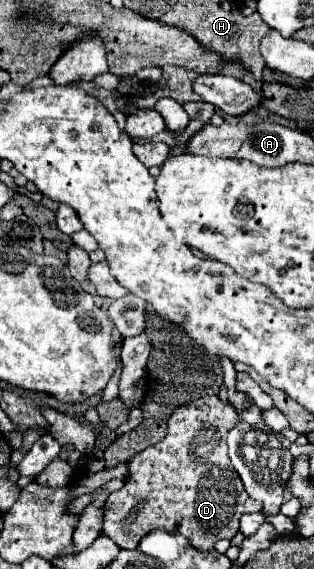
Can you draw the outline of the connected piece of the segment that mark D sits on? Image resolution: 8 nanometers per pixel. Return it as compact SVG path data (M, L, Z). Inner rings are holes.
M205 396L195 400L189 406L177 408L169 418L169 430L163 442L145 448L129 462L129 474L125 478L125 486L117 492L111 492L111 496L105 502L105 522L103 522L103 534L109 536L117 546L125 550L133 550L141 538L153 530L167 530L175 534L183 534L191 540L195 548L211 550L215 542L223 538L233 538L239 532L239 518L245 512L261 512L261 506L251 500L243 488L243 482L239 474L233 470L231 460L227 456L227 434L231 428L235 428L241 422L239 412L231 402L223 402L219 396ZM147 498L143 508L137 512L137 520L131 526L123 526L123 520L129 516L131 508L141 500Z

